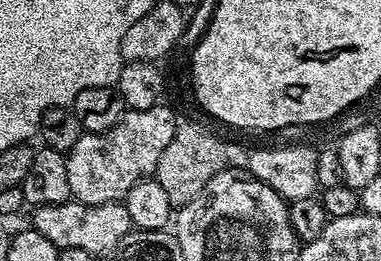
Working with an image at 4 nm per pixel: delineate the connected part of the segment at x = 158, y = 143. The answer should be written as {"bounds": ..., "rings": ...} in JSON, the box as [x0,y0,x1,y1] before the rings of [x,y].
{"bounds":[65,102,180,204],"rings":[[[159,102],[150,109],[129,109],[110,129],[102,133],[83,131],[82,137],[72,146],[70,152],[65,153],[68,166],[68,186],[70,195],[79,204],[117,204],[125,201],[128,190],[136,186],[136,182],[151,179],[157,173],[160,154],[164,154],[168,142],[172,142],[172,134],[176,134],[180,120],[174,117],[170,108]]]}

